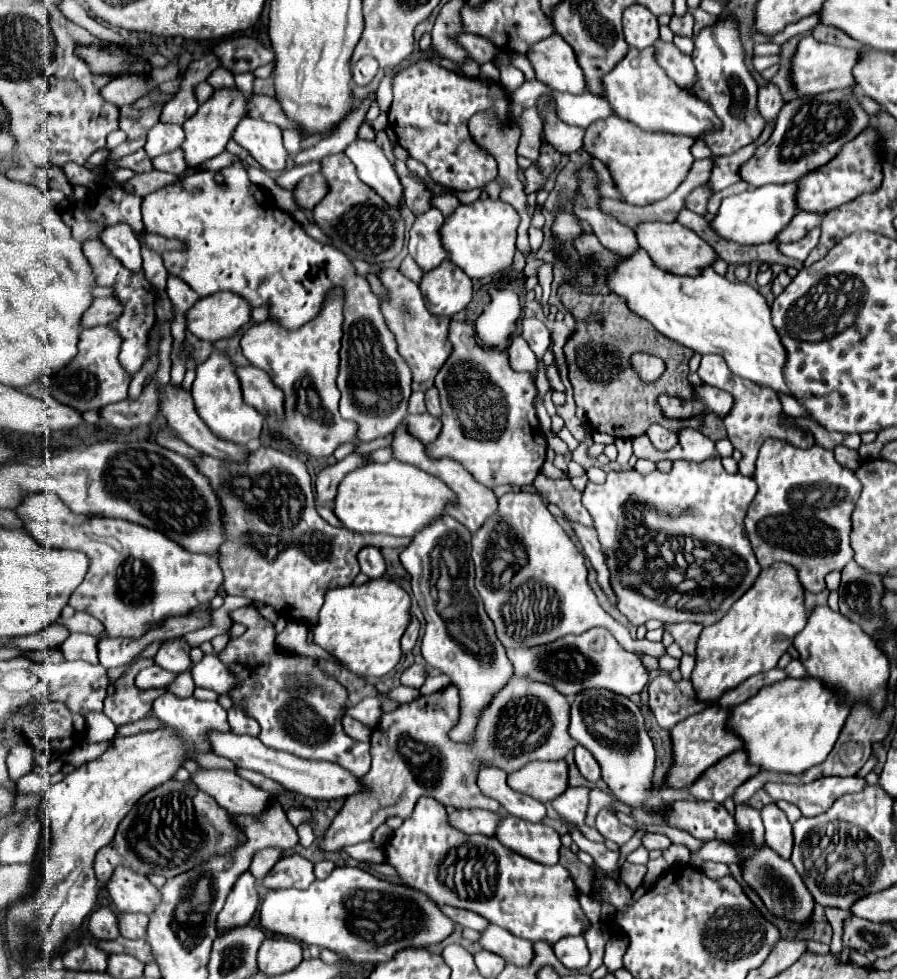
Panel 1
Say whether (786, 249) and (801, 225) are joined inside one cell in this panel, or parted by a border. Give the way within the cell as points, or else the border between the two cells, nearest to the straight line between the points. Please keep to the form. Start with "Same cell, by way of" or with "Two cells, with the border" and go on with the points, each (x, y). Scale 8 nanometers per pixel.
Two cells, with the border (778, 243), (797, 242), (798, 240), (801, 240), (804, 236), (806, 236), (808, 232), (811, 232), (815, 227), (821, 227)

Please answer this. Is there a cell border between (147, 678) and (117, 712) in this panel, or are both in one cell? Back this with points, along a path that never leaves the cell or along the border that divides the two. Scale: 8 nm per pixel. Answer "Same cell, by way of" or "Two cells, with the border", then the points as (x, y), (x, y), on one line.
Two cells, with the border (155, 665), (144, 668), (136, 676), (136, 686), (141, 691), (166, 689)

